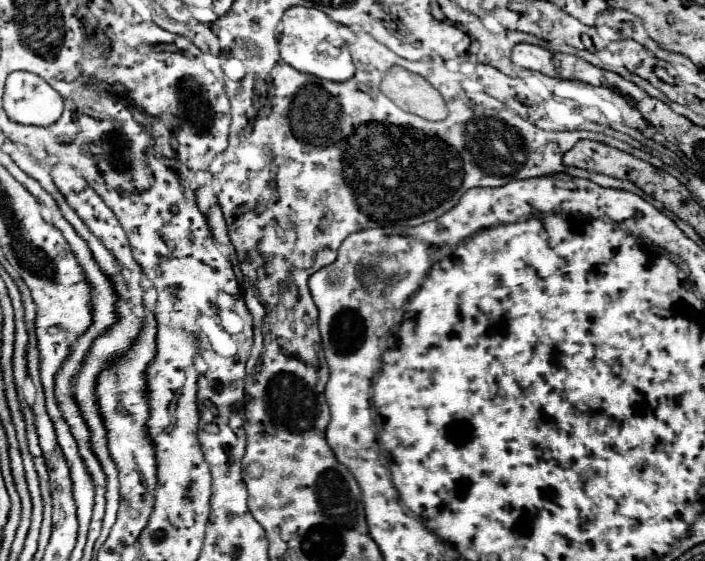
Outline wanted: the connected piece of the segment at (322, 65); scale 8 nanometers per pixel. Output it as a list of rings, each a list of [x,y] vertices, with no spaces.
[[[290,7],[282,17],[282,33],[280,33],[280,55],[282,59],[300,73],[308,73],[332,83],[348,81],[354,75],[354,63],[350,59],[349,40],[353,32],[346,32],[342,40],[338,33],[338,25],[320,9],[314,7]]]

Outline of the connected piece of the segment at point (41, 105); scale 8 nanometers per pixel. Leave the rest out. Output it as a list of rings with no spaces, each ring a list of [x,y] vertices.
[[[14,71],[4,85],[4,111],[20,125],[52,125],[64,111],[64,99],[36,73]]]

